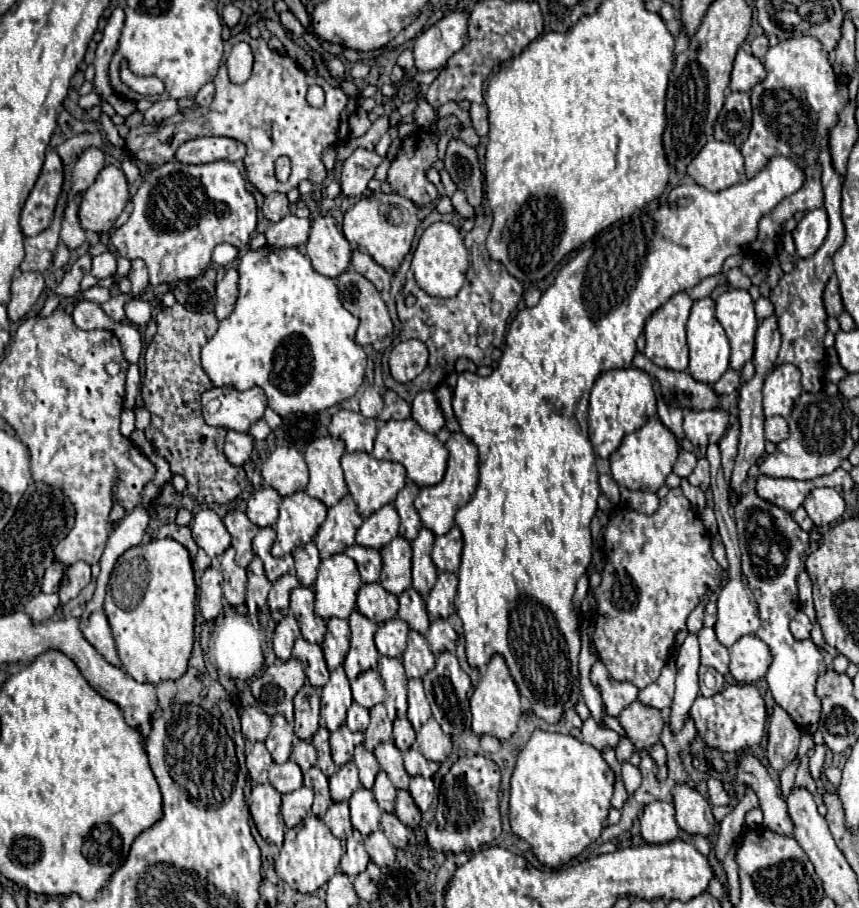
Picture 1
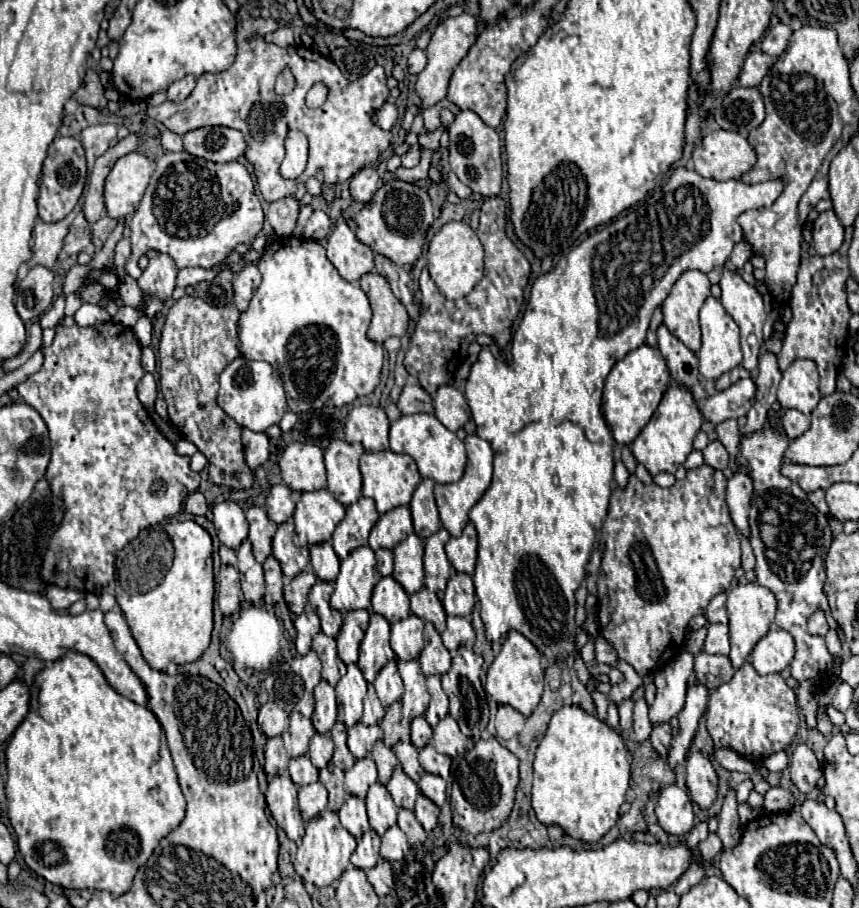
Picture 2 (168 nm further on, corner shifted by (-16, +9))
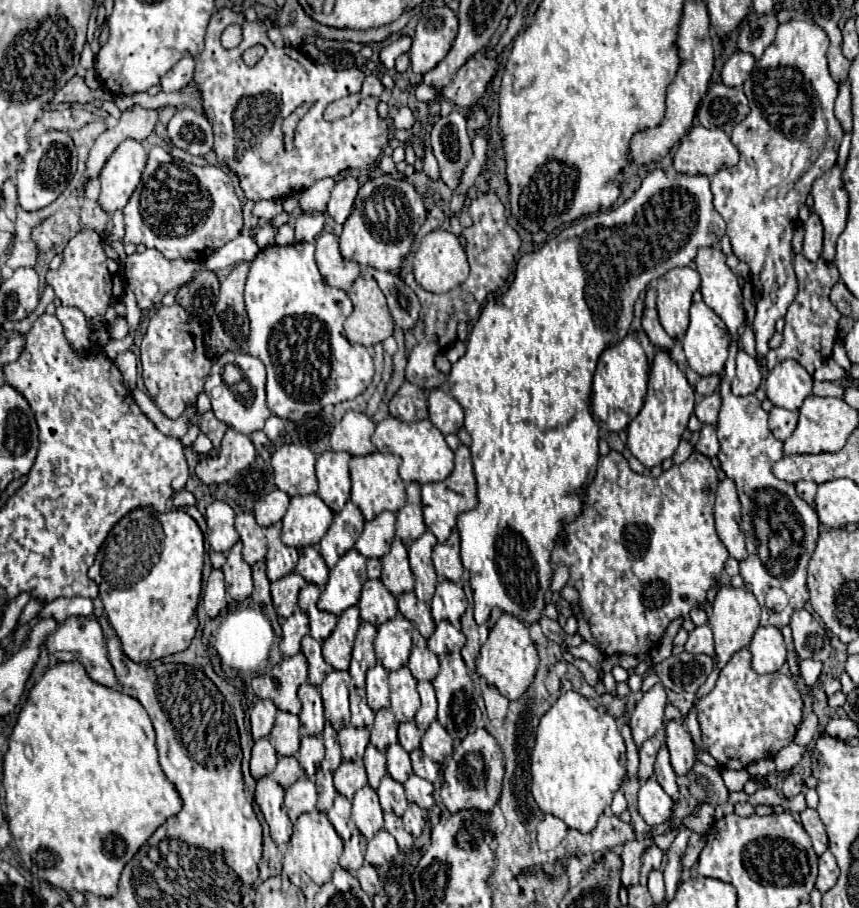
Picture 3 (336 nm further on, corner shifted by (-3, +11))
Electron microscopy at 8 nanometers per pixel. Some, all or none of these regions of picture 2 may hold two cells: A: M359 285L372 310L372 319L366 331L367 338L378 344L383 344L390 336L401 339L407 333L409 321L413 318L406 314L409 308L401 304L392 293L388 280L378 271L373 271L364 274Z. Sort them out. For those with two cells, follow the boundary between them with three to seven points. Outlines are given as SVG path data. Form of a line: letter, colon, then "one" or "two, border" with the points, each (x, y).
A: one

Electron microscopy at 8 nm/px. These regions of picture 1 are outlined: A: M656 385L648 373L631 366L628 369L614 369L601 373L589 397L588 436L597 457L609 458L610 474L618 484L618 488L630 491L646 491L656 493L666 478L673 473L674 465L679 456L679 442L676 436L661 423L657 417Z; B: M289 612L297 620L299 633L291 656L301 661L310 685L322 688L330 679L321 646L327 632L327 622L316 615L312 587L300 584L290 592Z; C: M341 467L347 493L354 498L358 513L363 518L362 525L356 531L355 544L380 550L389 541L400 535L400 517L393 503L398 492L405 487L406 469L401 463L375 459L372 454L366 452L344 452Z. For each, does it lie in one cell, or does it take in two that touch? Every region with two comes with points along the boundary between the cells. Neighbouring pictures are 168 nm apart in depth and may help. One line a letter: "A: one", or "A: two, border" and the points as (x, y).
A: two, border (656, 416), (652, 416), (634, 432), (628, 433), (609, 455), (609, 458)
B: two, border (299, 635), (311, 642), (320, 644)
C: two, border (392, 504), (384, 504), (363, 518)

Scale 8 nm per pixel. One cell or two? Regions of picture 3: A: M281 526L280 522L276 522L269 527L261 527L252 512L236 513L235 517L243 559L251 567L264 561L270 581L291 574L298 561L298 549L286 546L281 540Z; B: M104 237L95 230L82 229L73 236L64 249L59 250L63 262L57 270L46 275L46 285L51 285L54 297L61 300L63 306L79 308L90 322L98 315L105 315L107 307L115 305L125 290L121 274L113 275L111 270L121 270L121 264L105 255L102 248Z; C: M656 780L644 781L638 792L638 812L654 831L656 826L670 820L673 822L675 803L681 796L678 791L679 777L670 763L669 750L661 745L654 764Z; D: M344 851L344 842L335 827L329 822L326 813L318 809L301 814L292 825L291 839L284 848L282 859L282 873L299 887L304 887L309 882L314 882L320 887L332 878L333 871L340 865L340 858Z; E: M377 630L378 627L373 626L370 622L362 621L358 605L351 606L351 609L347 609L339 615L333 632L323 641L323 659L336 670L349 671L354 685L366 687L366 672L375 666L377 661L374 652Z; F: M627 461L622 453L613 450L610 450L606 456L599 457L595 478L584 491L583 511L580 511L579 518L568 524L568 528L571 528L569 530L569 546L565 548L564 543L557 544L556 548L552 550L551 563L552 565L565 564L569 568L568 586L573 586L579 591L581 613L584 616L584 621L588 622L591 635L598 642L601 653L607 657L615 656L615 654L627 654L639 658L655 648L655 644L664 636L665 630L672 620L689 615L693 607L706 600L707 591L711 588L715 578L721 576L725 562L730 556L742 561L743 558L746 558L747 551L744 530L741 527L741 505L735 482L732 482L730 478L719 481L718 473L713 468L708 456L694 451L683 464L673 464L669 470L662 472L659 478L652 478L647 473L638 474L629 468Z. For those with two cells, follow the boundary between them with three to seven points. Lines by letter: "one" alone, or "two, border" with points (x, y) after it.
A: two, border (265, 528), (264, 535), (267, 550), (263, 558), (264, 560)
B: one
C: two, border (656, 779), (660, 786), (675, 801)
D: one
E: two, border (361, 620), (353, 641), (348, 670)
F: two, border (720, 481), (714, 491), (712, 516), (716, 533), (730, 555)

